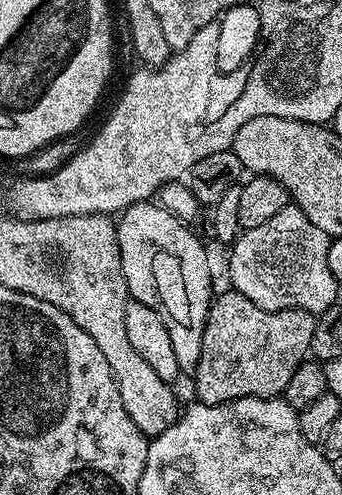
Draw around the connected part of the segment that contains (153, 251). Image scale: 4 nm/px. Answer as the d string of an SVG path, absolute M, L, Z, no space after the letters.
M150 200L137 202L136 204L126 207L125 210L121 211L116 225L118 227L118 243L120 244L120 264L124 268L124 280L130 289L131 299L140 304L148 304L148 308L152 308L152 312L156 312L156 316L160 316L160 320L164 320L164 328L168 328L168 336L172 339L172 348L176 352L176 364L180 364L183 372L194 371L200 364L200 348L204 340L206 317L210 311L210 303L212 301L212 293L210 294L210 258L206 255L205 244L190 231L193 229L191 229L187 223L181 222L175 214L168 212L165 208Z

